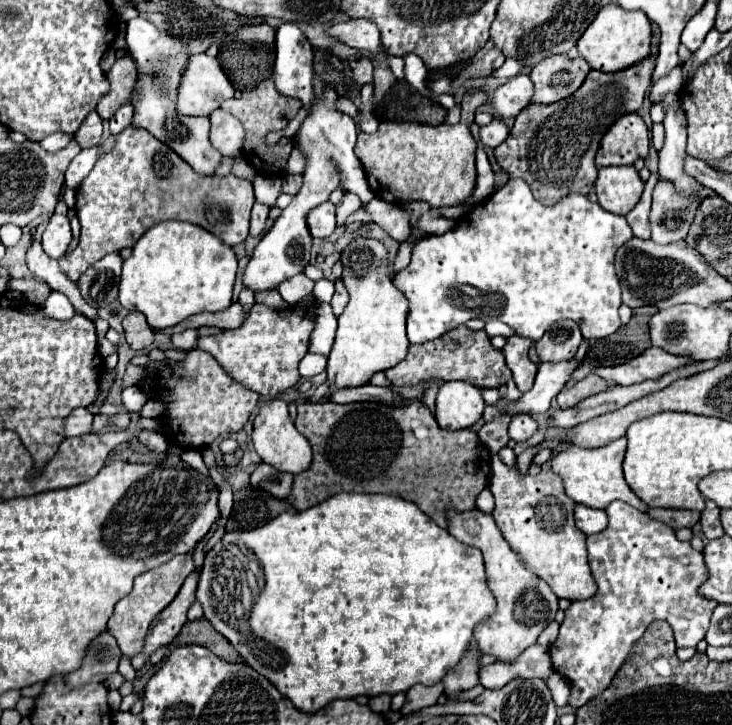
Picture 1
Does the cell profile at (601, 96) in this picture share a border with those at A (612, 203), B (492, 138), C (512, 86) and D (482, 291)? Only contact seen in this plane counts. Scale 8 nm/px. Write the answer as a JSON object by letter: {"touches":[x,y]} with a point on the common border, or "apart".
{"A":{"touches":[597,175]},"B":{"touches":[503,141]},"C":{"touches":[522,109]},"D":{"touches":[541,201]}}

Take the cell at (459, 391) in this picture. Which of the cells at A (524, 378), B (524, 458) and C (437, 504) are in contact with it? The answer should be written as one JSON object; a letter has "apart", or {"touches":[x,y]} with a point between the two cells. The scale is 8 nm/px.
{"A":"apart","B":"apart","C":{"touches":[447,429]}}

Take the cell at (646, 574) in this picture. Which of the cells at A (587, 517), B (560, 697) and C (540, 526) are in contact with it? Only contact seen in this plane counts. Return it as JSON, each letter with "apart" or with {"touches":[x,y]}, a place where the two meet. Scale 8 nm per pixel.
{"A":{"touches":[606,524]},"B":{"touches":[569,684]},"C":{"touches":[591,574]}}

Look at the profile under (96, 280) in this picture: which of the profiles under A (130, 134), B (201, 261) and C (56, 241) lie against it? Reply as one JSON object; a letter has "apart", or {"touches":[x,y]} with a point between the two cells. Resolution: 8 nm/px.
{"A":{"touches":[94,263]},"B":{"touches":[119,279]},"C":"apart"}

